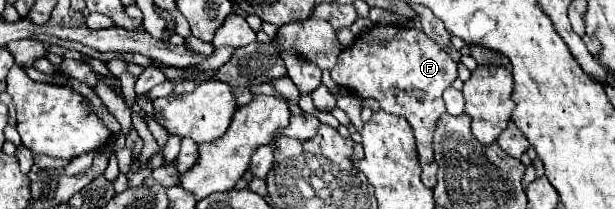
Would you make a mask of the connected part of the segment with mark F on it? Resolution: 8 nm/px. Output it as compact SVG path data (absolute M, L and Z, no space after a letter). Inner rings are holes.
M375 26L355 40L351 48L339 54L337 64L331 70L335 84L353 90L355 96L375 98L381 110L405 116L411 124L417 140L417 154L421 160L421 180L433 188L437 184L437 164L433 158L433 132L441 114L445 114L443 90L457 78L457 64L421 30L397 28L397 26Z

